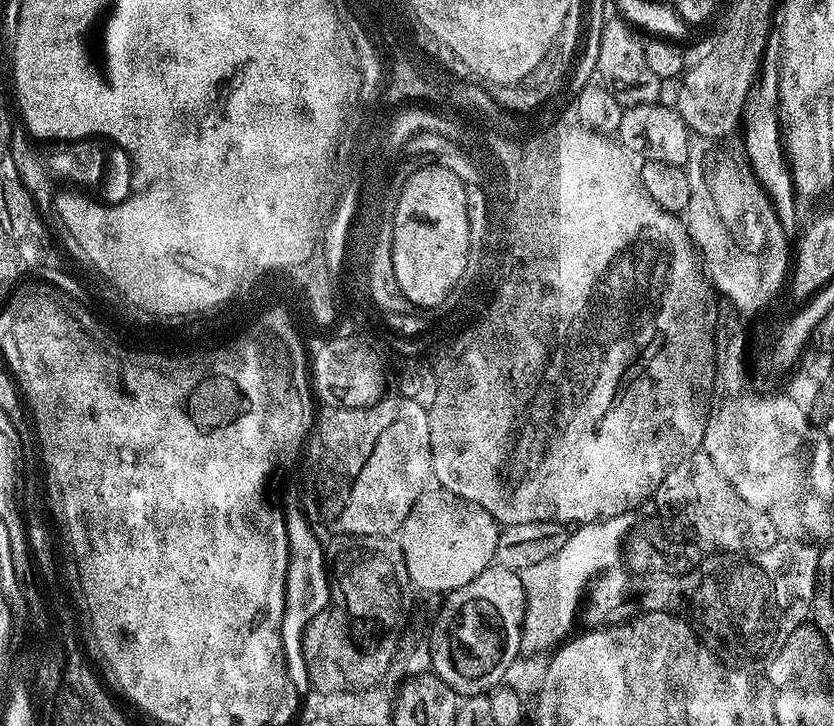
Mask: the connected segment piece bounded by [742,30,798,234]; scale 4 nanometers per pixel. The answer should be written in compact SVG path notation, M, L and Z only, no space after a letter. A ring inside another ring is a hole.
M772 30L766 38L764 57L760 59L760 70L752 92L748 95L744 116L750 122L750 128L742 133L744 152L750 166L762 182L762 186L772 199L772 205L780 215L780 224L789 234L796 228L796 182L789 164L789 153L785 148L785 133L780 110L780 63L784 61L784 33Z

